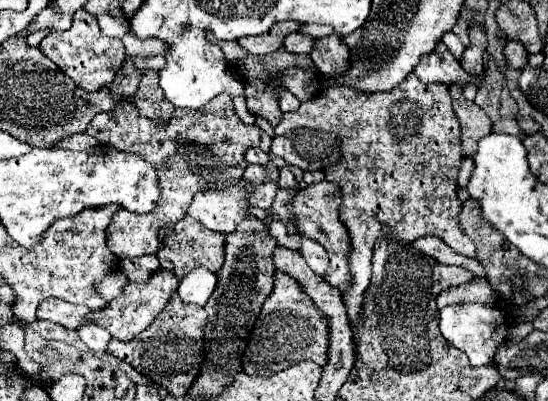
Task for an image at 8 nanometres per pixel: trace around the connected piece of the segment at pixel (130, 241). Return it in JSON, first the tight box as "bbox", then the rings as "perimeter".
{"bbox":[85,94,261,260],"perimeter":[[[219,94],[213,102],[207,102],[203,108],[175,108],[171,118],[165,124],[155,124],[149,118],[141,116],[131,100],[119,102],[113,112],[97,114],[85,134],[97,138],[103,146],[113,146],[115,150],[137,154],[153,164],[159,176],[161,198],[155,204],[153,212],[135,214],[119,210],[107,228],[107,246],[121,260],[129,256],[157,254],[163,246],[161,232],[173,232],[173,226],[187,216],[187,208],[193,202],[193,196],[201,190],[225,190],[237,184],[243,178],[247,166],[245,152],[253,146],[259,146],[261,130],[257,126],[245,124],[231,102],[229,94]]]}

